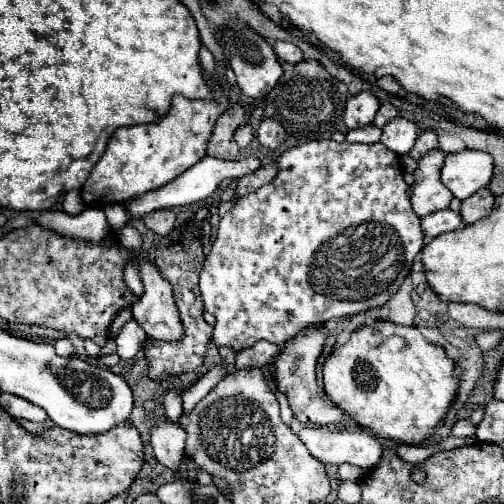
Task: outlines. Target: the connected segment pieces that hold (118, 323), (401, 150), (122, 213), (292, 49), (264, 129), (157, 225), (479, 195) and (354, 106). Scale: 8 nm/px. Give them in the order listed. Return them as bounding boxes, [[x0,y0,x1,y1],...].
[[111,307,131,338],[381,116,417,156],[104,204,130,231],[273,42,303,64],[257,118,285,150],[143,210,175,236],[461,188,495,224],[343,92,379,130]]

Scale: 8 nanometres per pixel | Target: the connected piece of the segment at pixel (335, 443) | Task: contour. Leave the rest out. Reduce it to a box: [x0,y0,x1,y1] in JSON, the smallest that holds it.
[299,428,383,468]

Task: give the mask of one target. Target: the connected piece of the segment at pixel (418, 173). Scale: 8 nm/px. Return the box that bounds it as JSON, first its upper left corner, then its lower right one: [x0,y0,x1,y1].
[411,150,453,216]

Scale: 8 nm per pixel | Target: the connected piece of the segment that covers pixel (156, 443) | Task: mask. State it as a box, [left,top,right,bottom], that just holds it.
[151,422,185,474]

